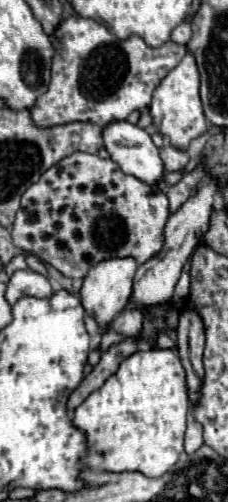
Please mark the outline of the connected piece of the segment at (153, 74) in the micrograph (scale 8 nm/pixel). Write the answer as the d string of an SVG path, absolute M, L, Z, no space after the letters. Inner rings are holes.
M71 16L71 18L63 20L59 24L59 28L53 32L51 42L55 48L53 68L51 68L51 84L49 84L49 90L43 96L39 96L39 100L31 108L31 116L33 116L35 124L43 124L43 126L67 124L71 120L107 126L109 122L125 120L133 110L145 110L149 106L153 90L187 54L185 46L175 44L171 40L159 48L147 46L137 36L119 40L103 24L99 24L95 20L85 20L81 16Z

